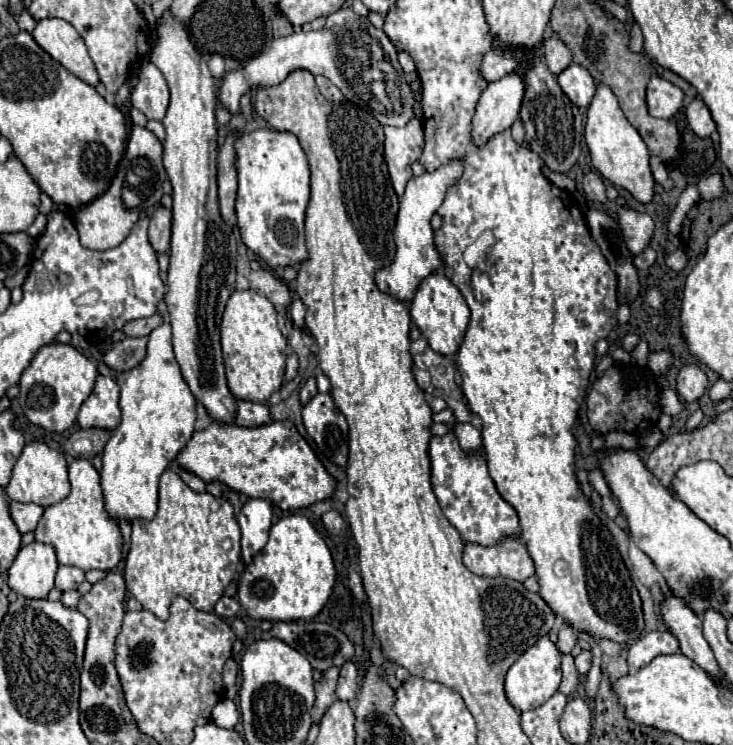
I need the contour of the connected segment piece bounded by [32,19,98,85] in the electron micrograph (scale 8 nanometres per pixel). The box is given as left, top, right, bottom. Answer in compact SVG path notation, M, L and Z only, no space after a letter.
M42 19L36 23L32 37L46 53L50 53L52 59L62 63L70 73L74 73L88 85L98 83L98 73L86 51L86 45L68 21Z

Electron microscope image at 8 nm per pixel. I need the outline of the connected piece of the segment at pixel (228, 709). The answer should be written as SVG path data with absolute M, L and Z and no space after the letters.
M222 699L216 703L216 707L212 709L212 723L218 727L226 727L232 729L238 721L238 709L234 705L232 699Z

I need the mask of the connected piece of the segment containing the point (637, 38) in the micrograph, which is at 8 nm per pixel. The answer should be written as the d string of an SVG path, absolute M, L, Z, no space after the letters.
M636 23L630 29L630 43L628 43L628 47L634 53L640 53L642 51L642 33L640 33L640 27Z

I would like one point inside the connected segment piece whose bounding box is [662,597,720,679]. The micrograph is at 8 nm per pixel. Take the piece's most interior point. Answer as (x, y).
(686, 627)

